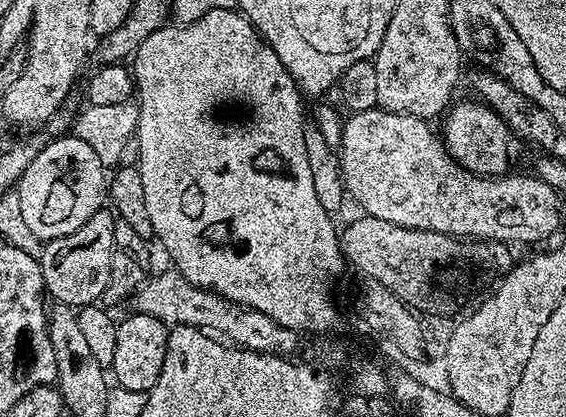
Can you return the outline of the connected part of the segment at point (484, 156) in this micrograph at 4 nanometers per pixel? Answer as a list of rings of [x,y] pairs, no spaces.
[[[480,101],[461,102],[448,107],[444,115],[445,134],[443,130],[443,141],[449,155],[472,174],[483,174],[486,176],[501,176],[510,169],[509,149],[515,145],[515,139],[509,133],[507,124],[489,106]]]

